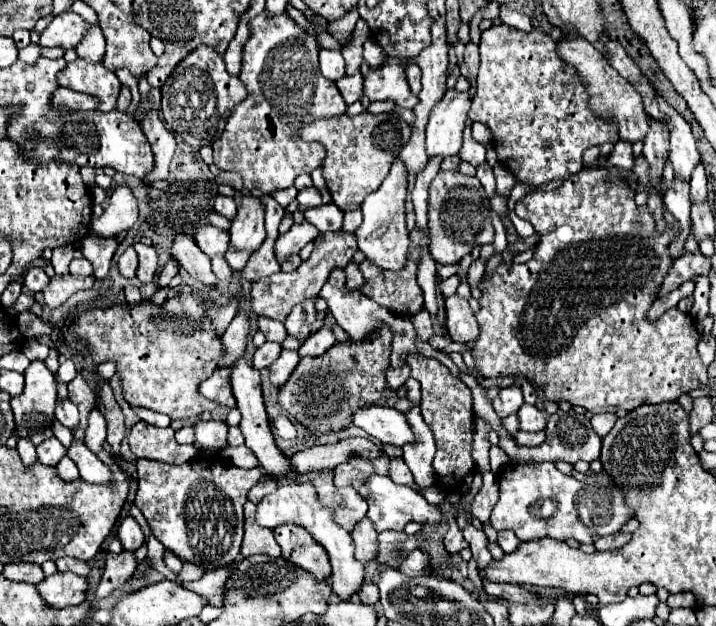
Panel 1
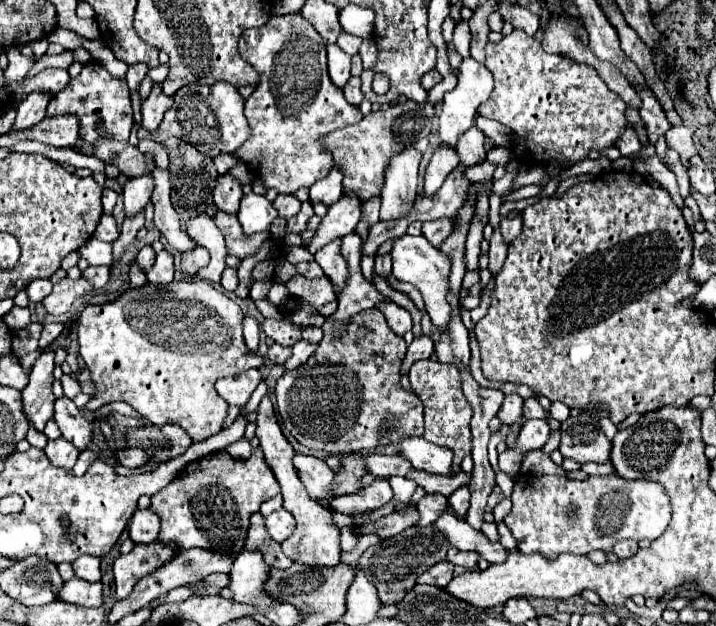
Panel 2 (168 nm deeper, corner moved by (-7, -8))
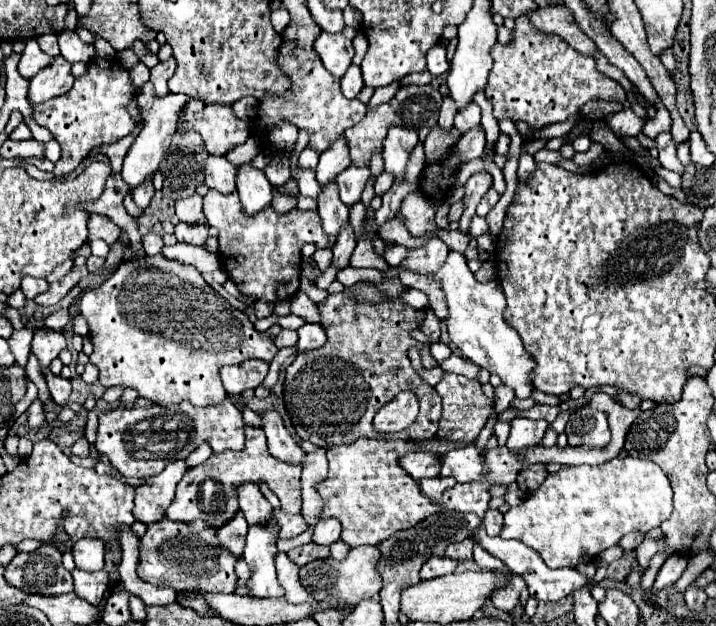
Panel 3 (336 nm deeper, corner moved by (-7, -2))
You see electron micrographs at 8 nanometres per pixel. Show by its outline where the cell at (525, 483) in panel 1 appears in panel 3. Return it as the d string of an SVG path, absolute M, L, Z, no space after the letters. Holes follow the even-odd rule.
M617 457L603 465L561 467L533 491L519 507L505 513L501 539L517 539L535 549L547 567L577 567L617 545L625 533L647 533L659 527L673 509L673 491L667 475L653 463L637 457Z

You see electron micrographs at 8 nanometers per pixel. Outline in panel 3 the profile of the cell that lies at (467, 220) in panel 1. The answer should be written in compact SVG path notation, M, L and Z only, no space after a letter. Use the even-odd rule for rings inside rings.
M477 127L477 129L471 129L471 131L463 133L453 149L461 155L461 163L467 163L475 157L481 157L483 149L485 149L485 131L483 131L483 127Z

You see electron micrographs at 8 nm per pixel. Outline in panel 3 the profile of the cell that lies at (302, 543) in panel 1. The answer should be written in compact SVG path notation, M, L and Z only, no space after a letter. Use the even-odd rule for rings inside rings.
M307 543L303 547L295 547L287 553L287 557L297 565L297 567L303 567L311 561L317 561L317 559L327 559L329 557L329 547L323 547L323 545L315 545L315 543Z

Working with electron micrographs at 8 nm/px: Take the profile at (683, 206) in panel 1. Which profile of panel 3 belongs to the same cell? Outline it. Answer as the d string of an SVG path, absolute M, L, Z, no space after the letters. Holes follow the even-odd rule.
M659 133L655 137L655 143L657 143L657 151L659 151L659 161L663 163L663 167L681 173L683 165L677 159L677 143L673 141L671 133Z

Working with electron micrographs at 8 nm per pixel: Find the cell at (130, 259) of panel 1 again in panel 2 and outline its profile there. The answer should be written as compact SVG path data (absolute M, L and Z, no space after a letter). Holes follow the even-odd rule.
M145 245L145 247L139 251L139 255L137 255L135 263L137 263L143 271L149 271L149 269L151 269L151 265L155 263L155 251L153 251L153 247Z

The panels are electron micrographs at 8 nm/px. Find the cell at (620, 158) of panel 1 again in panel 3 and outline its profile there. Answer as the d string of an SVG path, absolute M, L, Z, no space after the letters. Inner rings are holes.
M623 109L619 113L613 113L613 115L607 115L605 117L605 123L609 125L609 129L615 133L615 135L639 135L641 133L641 127L645 123L645 119L637 117L633 113L633 109Z

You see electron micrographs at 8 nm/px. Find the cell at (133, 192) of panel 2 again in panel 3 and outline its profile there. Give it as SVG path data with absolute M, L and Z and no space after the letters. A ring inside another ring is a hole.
M147 81L139 95L137 95L137 103L139 103L139 111L141 111L141 117L143 117L143 129L139 131L139 135L135 137L135 143L131 145L127 157L125 157L125 163L123 163L123 179L131 185L131 187L137 187L143 183L145 177L153 175L167 151L167 147L171 145L171 137L175 135L175 127L177 127L177 121L179 121L179 113L183 111L183 107L187 105L187 95L165 95L165 97L157 97L155 95L155 89L153 89L153 83Z

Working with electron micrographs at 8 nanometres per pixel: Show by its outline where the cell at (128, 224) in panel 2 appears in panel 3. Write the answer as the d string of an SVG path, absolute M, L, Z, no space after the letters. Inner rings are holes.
M147 177L139 187L135 187L135 189L131 191L131 197L133 197L133 201L137 203L137 207L147 209L153 193L155 193L155 189L153 189L153 177Z

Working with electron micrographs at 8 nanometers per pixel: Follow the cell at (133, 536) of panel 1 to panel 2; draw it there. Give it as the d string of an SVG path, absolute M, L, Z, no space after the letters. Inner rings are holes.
M137 509L129 521L129 537L133 539L133 543L147 545L157 539L157 533L159 533L159 517L151 509L145 511Z

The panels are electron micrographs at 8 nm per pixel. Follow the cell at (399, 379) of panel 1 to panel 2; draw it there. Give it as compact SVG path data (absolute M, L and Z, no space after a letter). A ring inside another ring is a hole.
M419 337L415 339L409 347L407 347L407 355L401 363L401 375L407 375L409 373L409 367L419 361L419 359L425 359L425 357L431 357L433 353L433 339L431 337Z

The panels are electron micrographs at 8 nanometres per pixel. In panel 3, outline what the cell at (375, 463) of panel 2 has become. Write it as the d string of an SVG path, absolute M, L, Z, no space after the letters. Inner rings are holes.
M409 453L399 461L403 469L417 481L427 477L439 477L441 459L435 453Z

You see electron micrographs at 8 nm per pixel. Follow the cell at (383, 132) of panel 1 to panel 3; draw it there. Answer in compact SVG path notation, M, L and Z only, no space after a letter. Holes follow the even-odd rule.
M403 85L389 103L383 103L381 107L367 111L363 121L359 121L355 127L351 127L343 133L345 139L349 141L351 161L355 165L367 165L371 161L371 155L383 149L383 139L391 125L401 125L401 127L415 129L415 131L419 131L421 127L429 127L429 129L435 127L441 101L443 101L443 97L433 85Z

